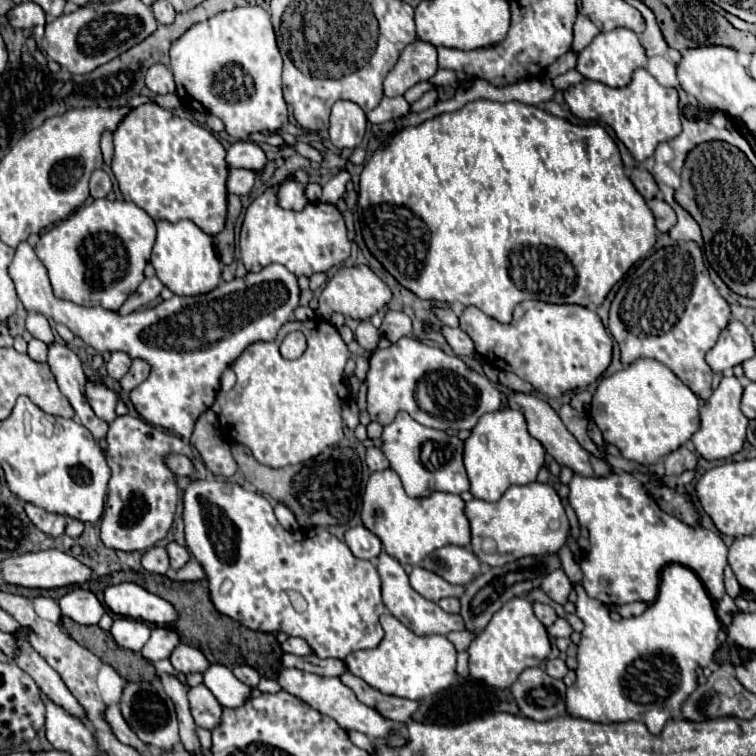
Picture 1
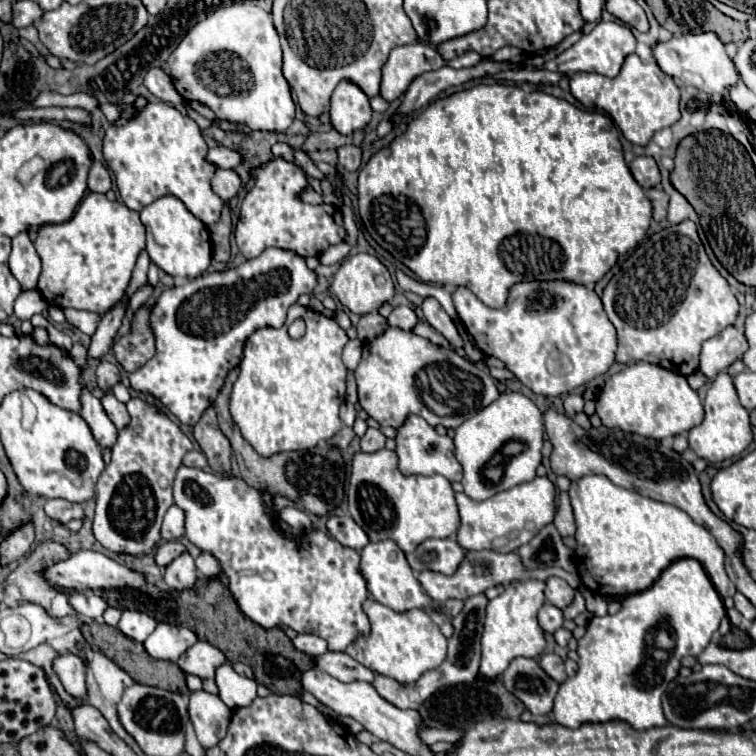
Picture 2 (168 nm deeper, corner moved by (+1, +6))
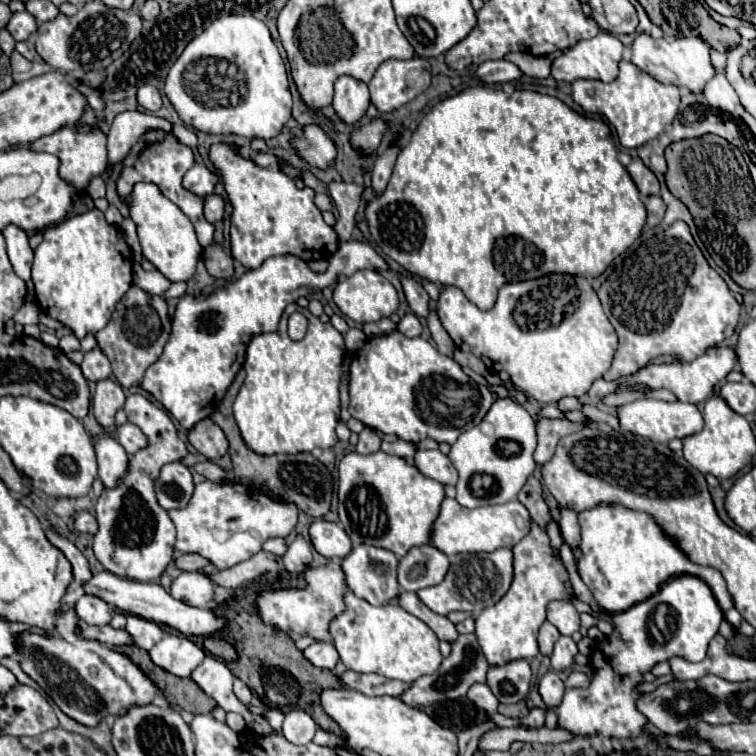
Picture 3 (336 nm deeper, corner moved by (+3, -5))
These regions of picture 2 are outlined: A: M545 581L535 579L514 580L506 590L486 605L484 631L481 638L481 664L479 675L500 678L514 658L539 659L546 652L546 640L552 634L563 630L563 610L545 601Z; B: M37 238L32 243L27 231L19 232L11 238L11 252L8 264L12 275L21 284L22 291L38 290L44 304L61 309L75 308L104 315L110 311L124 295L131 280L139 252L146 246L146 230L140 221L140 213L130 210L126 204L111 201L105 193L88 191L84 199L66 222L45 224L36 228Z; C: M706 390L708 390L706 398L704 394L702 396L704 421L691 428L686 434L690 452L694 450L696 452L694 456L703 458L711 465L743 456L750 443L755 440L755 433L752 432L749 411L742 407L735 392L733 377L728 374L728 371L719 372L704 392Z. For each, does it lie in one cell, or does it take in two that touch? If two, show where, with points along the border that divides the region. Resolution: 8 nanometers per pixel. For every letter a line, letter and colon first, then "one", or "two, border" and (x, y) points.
A: two, border (545, 601), (539, 607), (537, 621), (546, 636)
B: two, border (33, 243), (40, 260), (40, 273), (36, 282), (37, 288)
C: one

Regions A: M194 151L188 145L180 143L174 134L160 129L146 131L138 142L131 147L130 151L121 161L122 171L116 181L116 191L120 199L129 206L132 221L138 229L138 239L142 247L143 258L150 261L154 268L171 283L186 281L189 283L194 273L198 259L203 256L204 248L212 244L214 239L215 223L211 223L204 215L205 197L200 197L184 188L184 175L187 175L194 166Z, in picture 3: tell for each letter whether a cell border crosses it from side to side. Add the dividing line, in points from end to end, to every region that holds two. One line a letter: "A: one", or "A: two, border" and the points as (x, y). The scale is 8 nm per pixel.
A: two, border (130, 206), (133, 187), (138, 182), (151, 182), (189, 220), (203, 248)

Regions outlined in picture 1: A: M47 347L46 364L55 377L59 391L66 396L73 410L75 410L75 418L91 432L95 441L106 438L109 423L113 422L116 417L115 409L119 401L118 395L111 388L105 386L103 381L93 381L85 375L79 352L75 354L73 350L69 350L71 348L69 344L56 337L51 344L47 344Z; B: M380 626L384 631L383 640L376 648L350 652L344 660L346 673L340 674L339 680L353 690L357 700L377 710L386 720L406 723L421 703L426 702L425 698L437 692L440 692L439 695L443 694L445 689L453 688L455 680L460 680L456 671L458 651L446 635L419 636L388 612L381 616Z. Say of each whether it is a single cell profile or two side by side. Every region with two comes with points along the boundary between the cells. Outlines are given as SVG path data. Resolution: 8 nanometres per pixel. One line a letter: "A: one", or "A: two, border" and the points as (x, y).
A: two, border (88, 378), (84, 384), (86, 401), (92, 410), (108, 423)
B: two, border (346, 671), (348, 670), (360, 677), (382, 693), (407, 697), (421, 702)

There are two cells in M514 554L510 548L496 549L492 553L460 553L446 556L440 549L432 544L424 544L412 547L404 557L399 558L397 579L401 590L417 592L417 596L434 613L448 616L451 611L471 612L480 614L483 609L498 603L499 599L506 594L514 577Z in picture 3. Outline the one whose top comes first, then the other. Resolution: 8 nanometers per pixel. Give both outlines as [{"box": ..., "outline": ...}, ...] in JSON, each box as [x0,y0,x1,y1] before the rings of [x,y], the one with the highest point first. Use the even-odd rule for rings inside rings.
[{"box":[397,544,450,592],"outline":[[[432,544],[412,547],[404,557],[399,558],[397,579],[401,590],[418,592],[444,581],[450,568],[449,556]]]},{"box":[417,548,514,616],"outline":[[[510,548],[496,549],[492,553],[460,553],[449,556],[449,562],[450,568],[442,583],[433,585],[433,587],[419,589],[417,592],[420,601],[439,615],[448,616],[451,611],[471,612],[474,615],[480,614],[483,609],[495,605],[499,599],[502,599],[502,596],[510,588],[514,577],[514,554]]]}]

